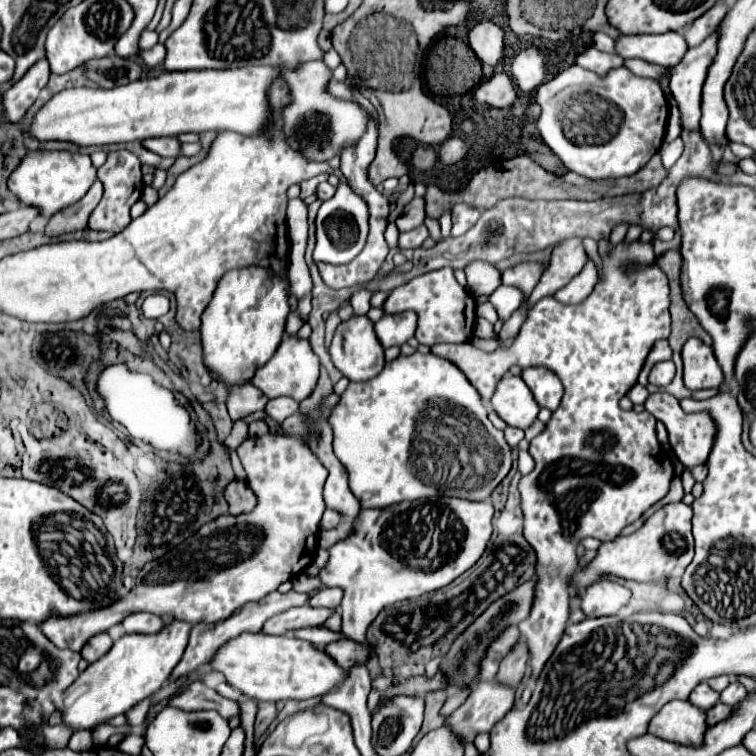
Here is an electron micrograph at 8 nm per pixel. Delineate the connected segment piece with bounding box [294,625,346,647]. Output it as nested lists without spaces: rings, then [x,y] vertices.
[[[326,625],[298,629],[298,631],[294,633],[294,637],[304,639],[304,641],[310,641],[310,643],[314,643],[314,645],[318,645],[318,647],[322,647],[322,645],[330,645],[330,641],[346,639],[346,635],[344,635],[344,633],[340,633],[340,631],[330,631]]]

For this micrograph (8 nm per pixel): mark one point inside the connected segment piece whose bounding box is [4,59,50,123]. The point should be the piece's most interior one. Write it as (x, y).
(23, 93)

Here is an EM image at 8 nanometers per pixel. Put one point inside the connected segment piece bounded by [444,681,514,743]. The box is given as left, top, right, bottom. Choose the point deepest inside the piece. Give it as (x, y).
(486, 705)

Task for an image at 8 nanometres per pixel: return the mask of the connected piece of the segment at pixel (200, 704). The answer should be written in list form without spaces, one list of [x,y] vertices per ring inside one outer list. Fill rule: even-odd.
[[[194,681],[184,693],[180,693],[178,697],[174,697],[170,701],[170,705],[172,707],[178,707],[178,709],[184,709],[184,711],[214,709],[224,719],[240,717],[240,705],[238,705],[238,701],[232,701],[232,699],[222,697],[220,693],[216,693],[214,689],[210,689],[202,681]]]

